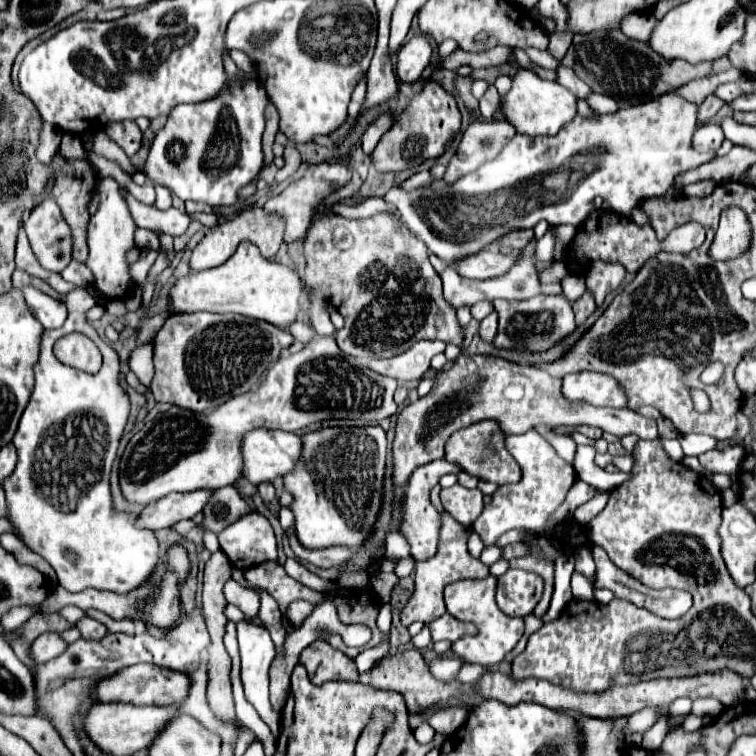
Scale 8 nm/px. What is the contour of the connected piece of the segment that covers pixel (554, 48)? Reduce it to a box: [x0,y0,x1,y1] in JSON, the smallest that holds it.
[549,37,569,59]

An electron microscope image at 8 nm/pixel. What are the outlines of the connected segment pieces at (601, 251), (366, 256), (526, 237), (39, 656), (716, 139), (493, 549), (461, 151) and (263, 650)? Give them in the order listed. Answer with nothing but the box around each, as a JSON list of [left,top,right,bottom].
[[577,209,663,271],[305,213,463,357],[505,229,533,249],[33,631,69,663],[693,123,723,153],[480,545,502,566],[445,121,517,181],[237,621,281,737]]

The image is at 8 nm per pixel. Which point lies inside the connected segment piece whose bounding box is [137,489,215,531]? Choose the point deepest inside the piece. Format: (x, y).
(169, 510)

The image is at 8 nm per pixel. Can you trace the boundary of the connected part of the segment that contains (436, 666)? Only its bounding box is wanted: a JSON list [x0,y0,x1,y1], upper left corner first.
[429,657,463,683]

